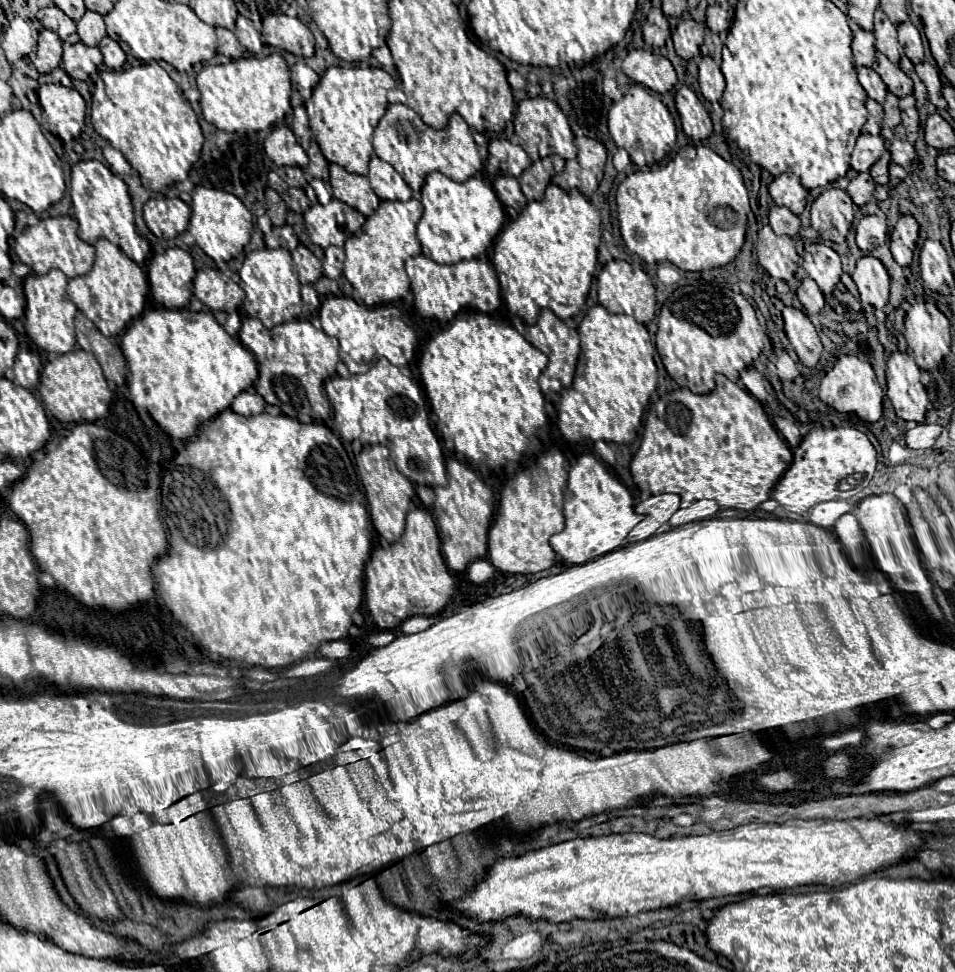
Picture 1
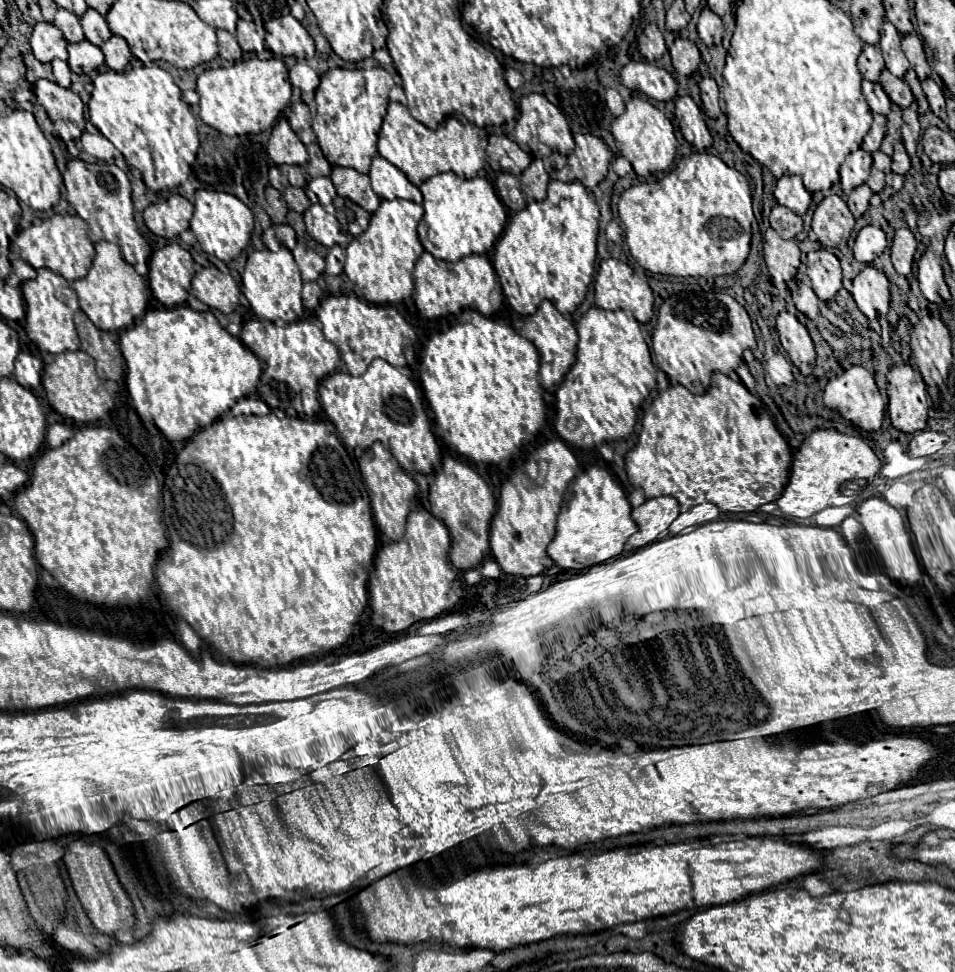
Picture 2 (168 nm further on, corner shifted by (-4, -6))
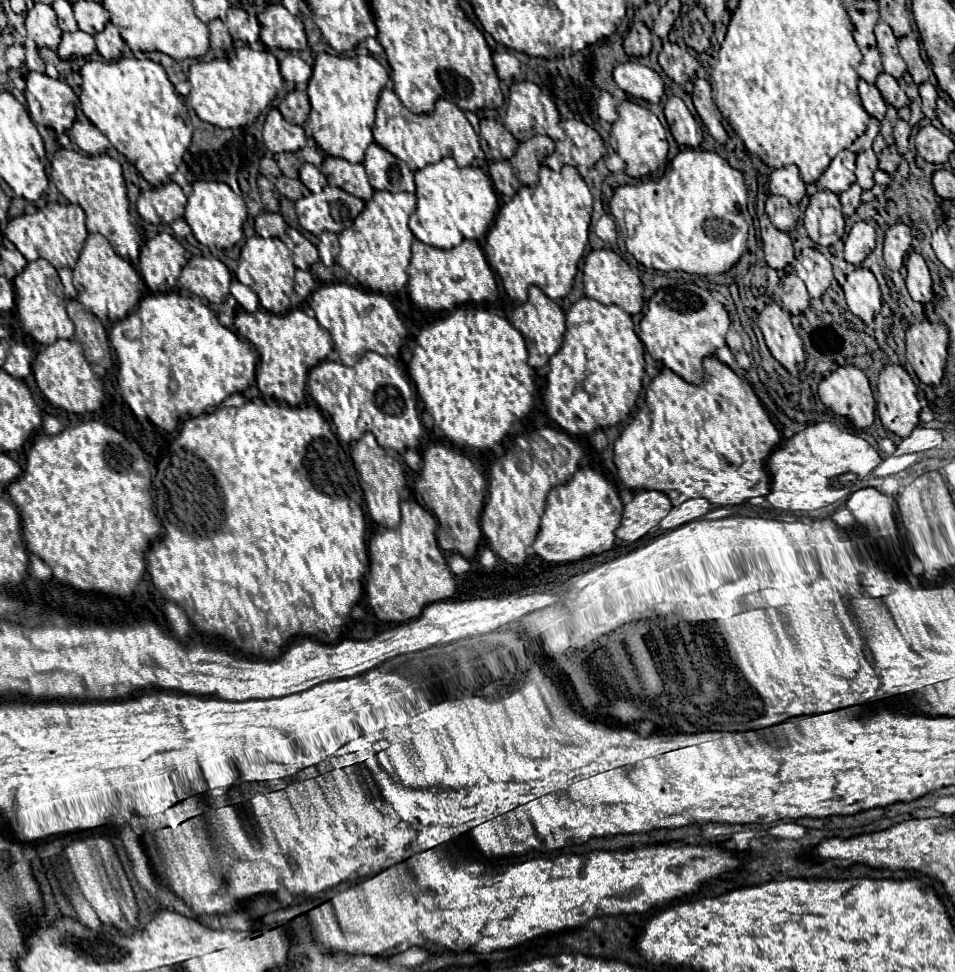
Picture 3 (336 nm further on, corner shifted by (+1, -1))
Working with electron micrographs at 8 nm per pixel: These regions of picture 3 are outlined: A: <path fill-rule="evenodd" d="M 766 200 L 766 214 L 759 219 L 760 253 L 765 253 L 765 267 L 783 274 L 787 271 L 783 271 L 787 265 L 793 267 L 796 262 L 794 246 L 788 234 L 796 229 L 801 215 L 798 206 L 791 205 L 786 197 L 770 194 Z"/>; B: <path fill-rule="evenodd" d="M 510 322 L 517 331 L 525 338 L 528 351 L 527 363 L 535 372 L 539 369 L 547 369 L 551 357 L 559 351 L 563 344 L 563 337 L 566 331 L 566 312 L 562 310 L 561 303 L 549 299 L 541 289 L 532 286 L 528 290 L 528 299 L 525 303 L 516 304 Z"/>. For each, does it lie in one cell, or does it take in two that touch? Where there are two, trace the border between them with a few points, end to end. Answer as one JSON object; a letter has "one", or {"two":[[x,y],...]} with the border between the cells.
{"A":{"two":[[767,214],[768,219],[787,234]]},"B":"one"}

